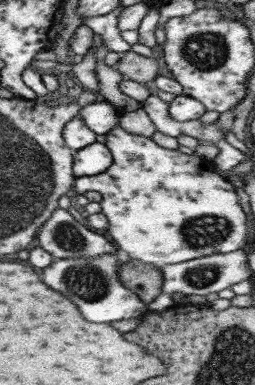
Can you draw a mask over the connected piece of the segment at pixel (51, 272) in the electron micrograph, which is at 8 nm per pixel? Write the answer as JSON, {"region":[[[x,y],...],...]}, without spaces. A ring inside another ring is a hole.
{"region":[[[35,247],[29,251],[27,255],[29,265],[43,269],[41,271],[41,281],[61,293],[67,295],[67,299],[81,311],[81,317],[85,321],[93,321],[93,323],[111,323],[111,321],[121,321],[131,318],[137,318],[148,312],[146,304],[143,303],[137,295],[129,288],[125,288],[119,281],[118,271],[120,268],[120,257],[118,254],[103,254],[91,258],[73,258],[59,259],[55,263],[53,256],[45,253],[43,249]],[[51,263],[51,265],[49,265]],[[49,265],[49,267],[47,267]],[[71,271],[71,273],[67,273]]]}

